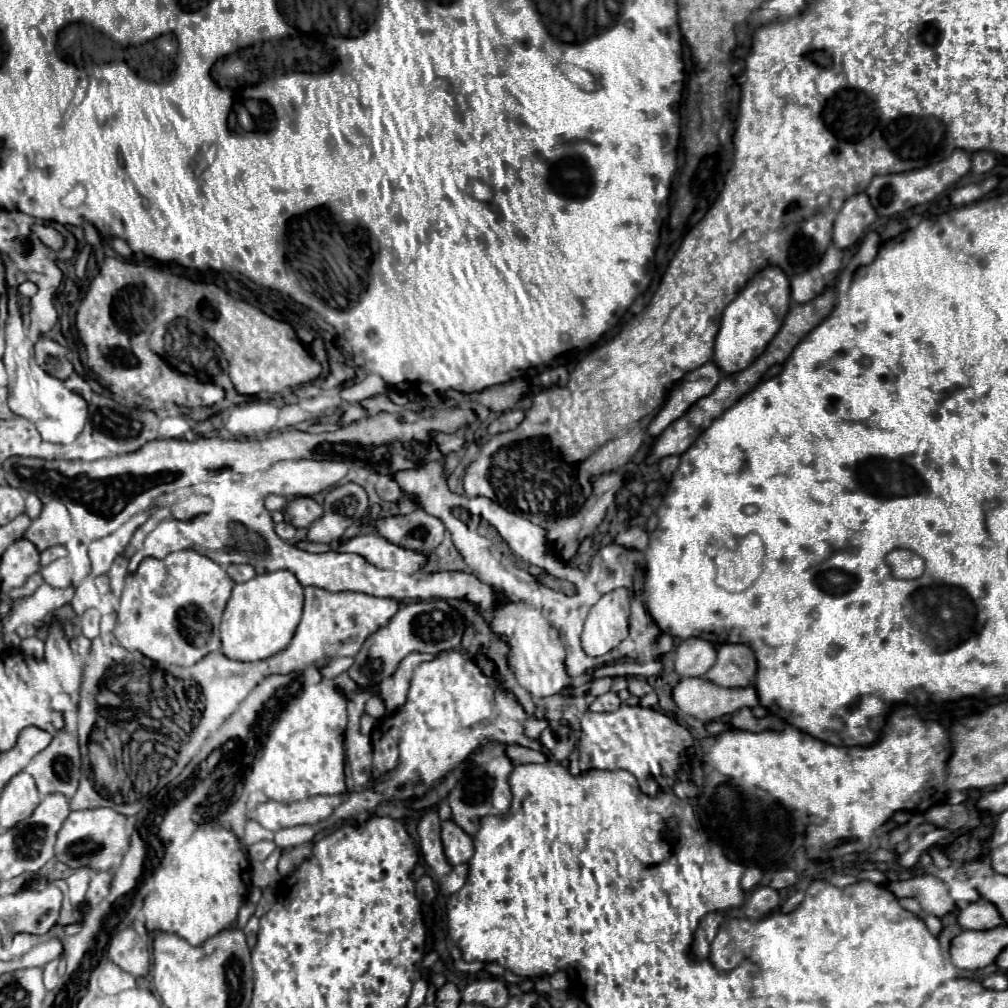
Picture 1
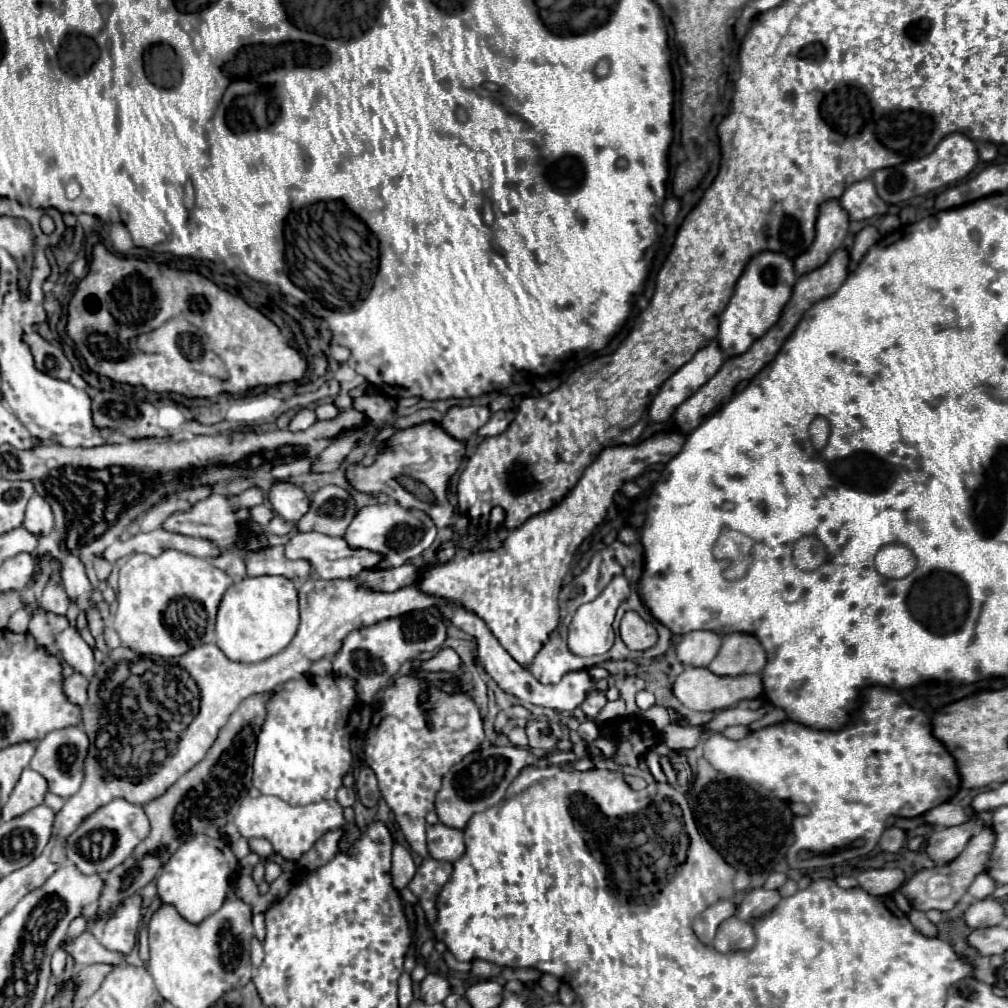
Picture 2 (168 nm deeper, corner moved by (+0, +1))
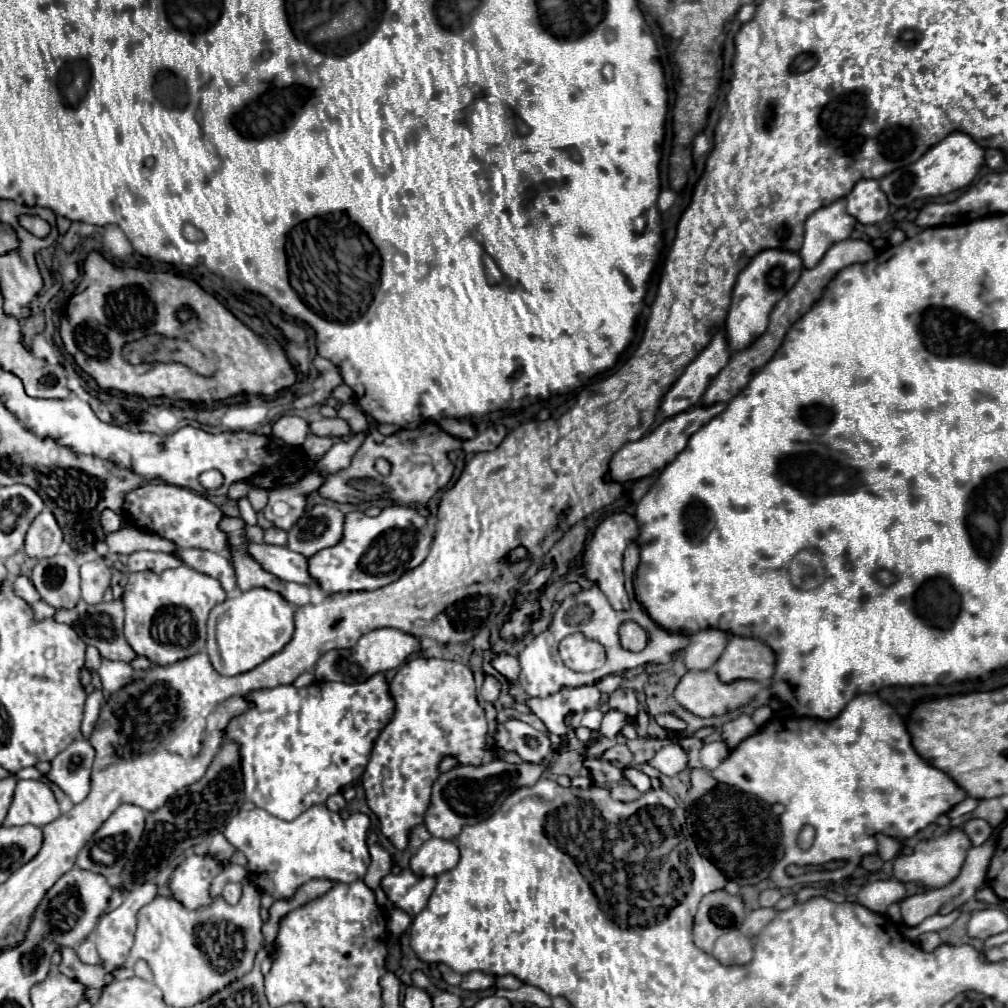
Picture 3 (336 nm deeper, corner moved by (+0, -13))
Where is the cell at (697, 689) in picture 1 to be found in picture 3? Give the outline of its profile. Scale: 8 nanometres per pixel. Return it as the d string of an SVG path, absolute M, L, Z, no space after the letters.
M712 670L710 672L686 672L686 676L680 680L680 684L674 690L674 698L684 710L692 712L694 716L712 718L712 716L722 716L722 714L728 714L746 706L748 702L754 700L754 696L760 690L762 690L762 684L754 680L736 680L734 684L722 684Z

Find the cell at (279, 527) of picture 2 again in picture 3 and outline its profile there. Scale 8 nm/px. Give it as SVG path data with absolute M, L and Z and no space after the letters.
M268 528L264 532L264 540L266 544L276 544L276 546L284 546L286 544L286 532L280 528Z

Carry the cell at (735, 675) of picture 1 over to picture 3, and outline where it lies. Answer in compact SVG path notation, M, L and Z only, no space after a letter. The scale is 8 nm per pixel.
M732 636L714 672L722 682L734 680L770 680L774 674L774 654L760 640Z

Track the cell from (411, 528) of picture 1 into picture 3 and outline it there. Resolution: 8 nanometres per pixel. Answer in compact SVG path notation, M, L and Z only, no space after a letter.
M390 506L376 518L356 510L346 514L344 536L334 548L324 548L308 558L310 574L320 582L324 592L378 590L396 582L404 572L420 566L432 546L428 522L414 508Z

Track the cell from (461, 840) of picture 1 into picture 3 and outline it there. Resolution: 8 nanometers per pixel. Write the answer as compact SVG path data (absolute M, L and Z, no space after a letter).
M430 838L420 850L412 856L410 868L418 876L438 876L446 870L452 870L458 864L458 846L452 840Z

